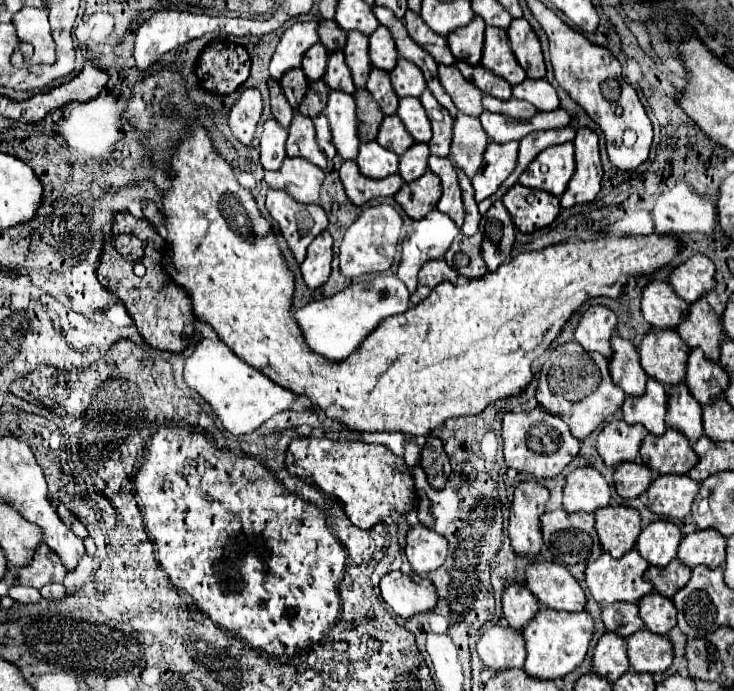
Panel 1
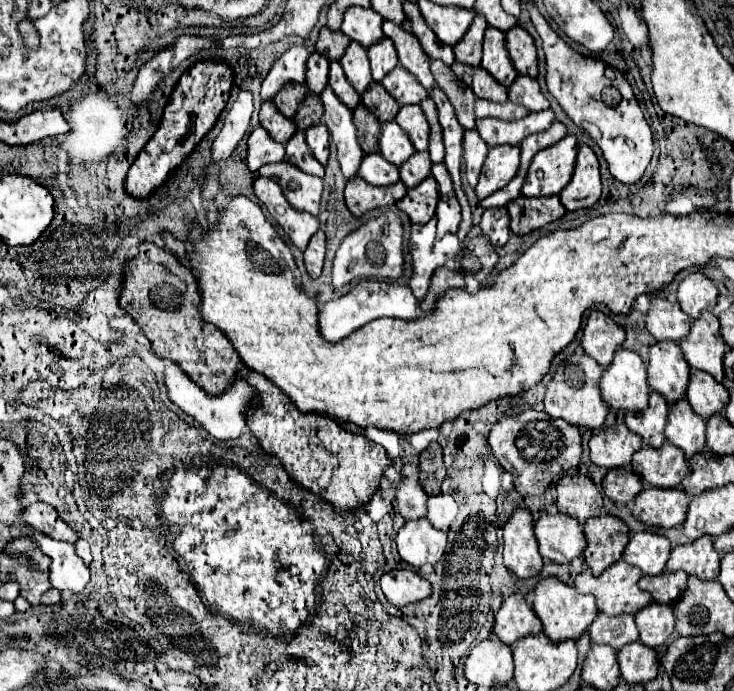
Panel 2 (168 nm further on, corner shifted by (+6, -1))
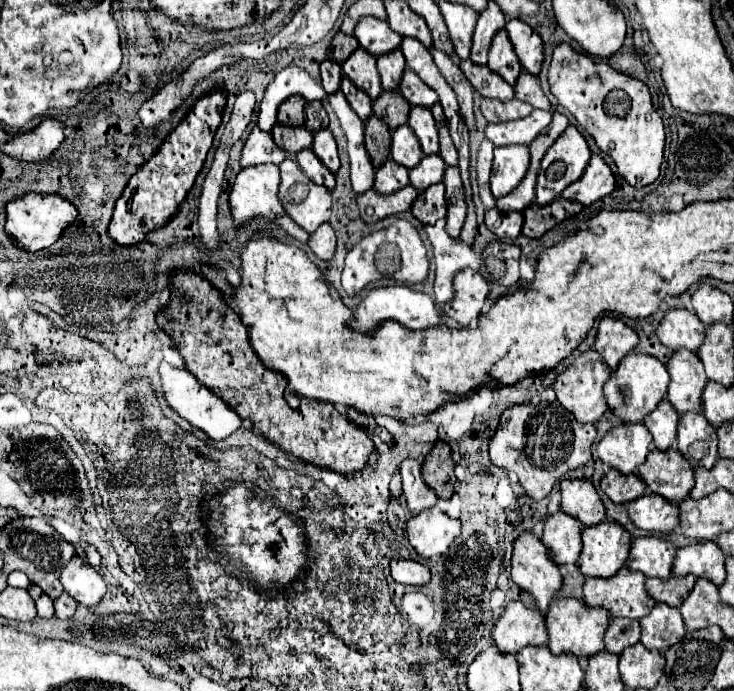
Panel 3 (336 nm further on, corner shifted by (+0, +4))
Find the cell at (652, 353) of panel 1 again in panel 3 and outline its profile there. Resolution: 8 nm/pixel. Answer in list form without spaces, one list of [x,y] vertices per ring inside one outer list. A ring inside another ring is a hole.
[[[676,350],[666,368],[670,374],[668,402],[676,408],[676,412],[700,410],[700,396],[708,378],[698,356],[690,350]]]

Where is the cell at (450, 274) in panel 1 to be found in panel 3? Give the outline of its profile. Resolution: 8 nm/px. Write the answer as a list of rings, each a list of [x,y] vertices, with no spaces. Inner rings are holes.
[[[464,268],[456,272],[452,286],[454,298],[448,304],[442,304],[442,312],[454,318],[460,326],[468,326],[480,316],[480,310],[488,296],[488,284],[478,272]]]

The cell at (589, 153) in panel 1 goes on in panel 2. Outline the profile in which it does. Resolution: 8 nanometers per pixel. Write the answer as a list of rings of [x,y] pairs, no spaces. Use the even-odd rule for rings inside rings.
[[[580,145],[572,181],[560,193],[560,201],[568,211],[592,207],[602,195],[602,179],[598,159],[588,145]]]

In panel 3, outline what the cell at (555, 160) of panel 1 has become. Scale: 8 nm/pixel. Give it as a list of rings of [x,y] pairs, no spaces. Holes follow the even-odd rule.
[[[568,126],[542,158],[536,182],[536,202],[548,204],[550,200],[558,198],[566,186],[582,176],[588,160],[588,142],[576,130],[576,126]]]

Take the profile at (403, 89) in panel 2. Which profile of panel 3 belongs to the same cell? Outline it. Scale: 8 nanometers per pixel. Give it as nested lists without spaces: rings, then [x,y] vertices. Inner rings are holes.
[[[410,68],[404,70],[398,90],[410,102],[410,106],[428,106],[430,108],[436,102],[436,92],[432,88],[428,88],[414,72],[410,72]]]

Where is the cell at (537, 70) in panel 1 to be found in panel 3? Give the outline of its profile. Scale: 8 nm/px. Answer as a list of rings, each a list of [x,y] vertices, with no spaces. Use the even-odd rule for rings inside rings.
[[[510,20],[506,24],[508,36],[514,44],[516,56],[520,58],[524,70],[538,76],[542,66],[542,40],[536,30],[532,30],[524,20]]]

